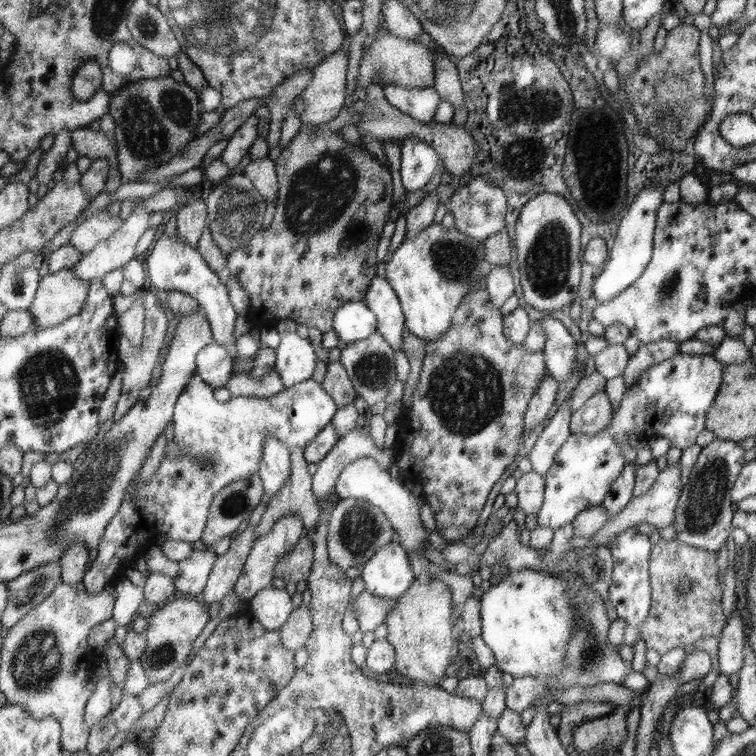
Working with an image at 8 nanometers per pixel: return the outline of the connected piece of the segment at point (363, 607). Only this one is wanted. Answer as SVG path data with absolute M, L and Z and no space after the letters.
M366 590L350 601L359 622L359 630L363 633L374 631L384 624L395 604L396 600L380 598Z

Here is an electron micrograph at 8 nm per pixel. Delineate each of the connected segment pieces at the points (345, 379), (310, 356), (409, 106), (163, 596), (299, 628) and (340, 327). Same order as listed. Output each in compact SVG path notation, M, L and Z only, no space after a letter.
M332 361L327 364L321 385L339 407L349 404L361 405L360 397L340 361Z
M296 331L280 337L274 369L279 372L285 388L310 380L317 362L315 346L309 338L301 338Z
M384 86L383 95L387 102L400 112L412 117L415 121L429 123L442 101L435 87L426 89L406 89L400 86Z
M150 573L143 588L142 608L150 608L148 612L138 612L140 616L150 616L157 608L166 606L176 596L172 578L166 575Z
M302 604L290 613L288 620L279 628L279 631L287 649L295 651L306 646L312 629L312 613L309 607Z
M364 301L344 302L335 312L333 329L346 344L363 341L378 332L378 316Z

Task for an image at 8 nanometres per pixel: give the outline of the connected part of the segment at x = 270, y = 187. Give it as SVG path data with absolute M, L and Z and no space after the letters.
M267 156L251 160L244 168L244 175L259 189L259 193L266 198L267 204L277 200L279 196L278 171L276 163Z

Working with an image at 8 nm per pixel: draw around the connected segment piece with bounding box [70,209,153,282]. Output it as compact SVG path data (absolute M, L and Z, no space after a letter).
M146 209L132 211L111 238L100 242L90 252L81 253L79 261L70 269L89 282L101 281L108 272L122 269L127 262L135 258L136 244L149 229L150 214L153 212Z

